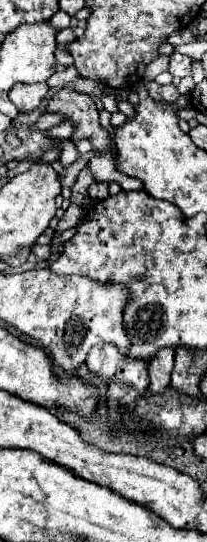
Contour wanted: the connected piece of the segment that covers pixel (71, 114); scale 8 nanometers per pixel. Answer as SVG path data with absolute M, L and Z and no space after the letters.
M62 88L48 102L46 110L60 112L68 120L76 122L76 130L72 134L74 142L80 138L88 138L94 146L94 152L110 152L110 138L98 122L98 108L92 96L78 94L72 88Z

